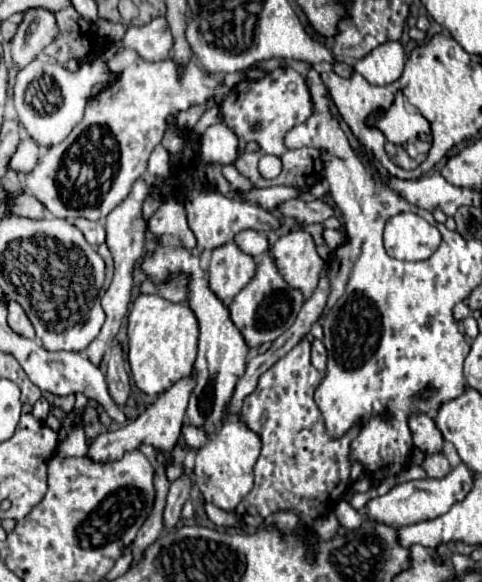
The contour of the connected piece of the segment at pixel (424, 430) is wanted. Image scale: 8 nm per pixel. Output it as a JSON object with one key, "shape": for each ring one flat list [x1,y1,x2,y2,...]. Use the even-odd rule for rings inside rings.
{"shape":[[412,413,408,417,408,427,412,431,414,445,420,451,424,451,428,455,442,451,442,443,444,443,442,433,438,431,436,423,428,415,424,415,424,413]]}

